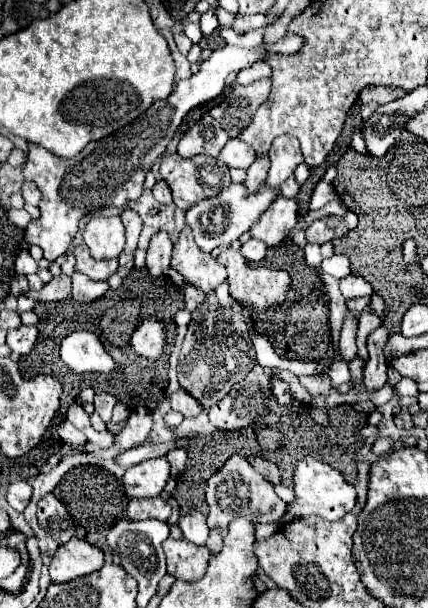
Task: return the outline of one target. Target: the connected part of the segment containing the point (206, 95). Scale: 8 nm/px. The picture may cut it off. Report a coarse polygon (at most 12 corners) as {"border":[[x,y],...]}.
{"border":[[217,48],[135,122],[71,160],[29,144],[43,196],[25,228],[49,262],[83,216],[141,196],[185,114],[271,52]]}

